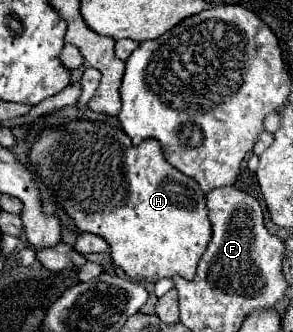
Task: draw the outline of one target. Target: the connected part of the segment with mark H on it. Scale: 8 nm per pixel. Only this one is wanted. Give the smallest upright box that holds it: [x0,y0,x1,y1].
[30,120,212,282]

